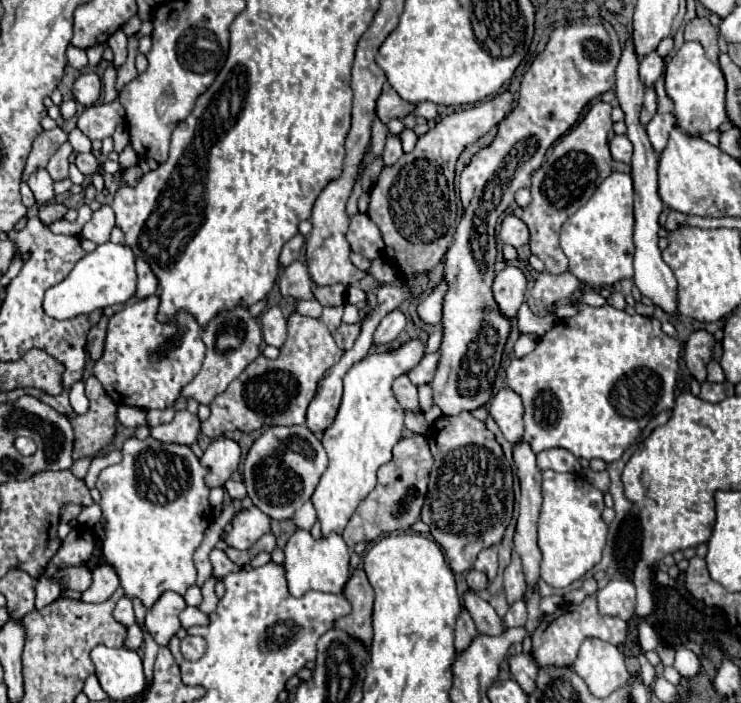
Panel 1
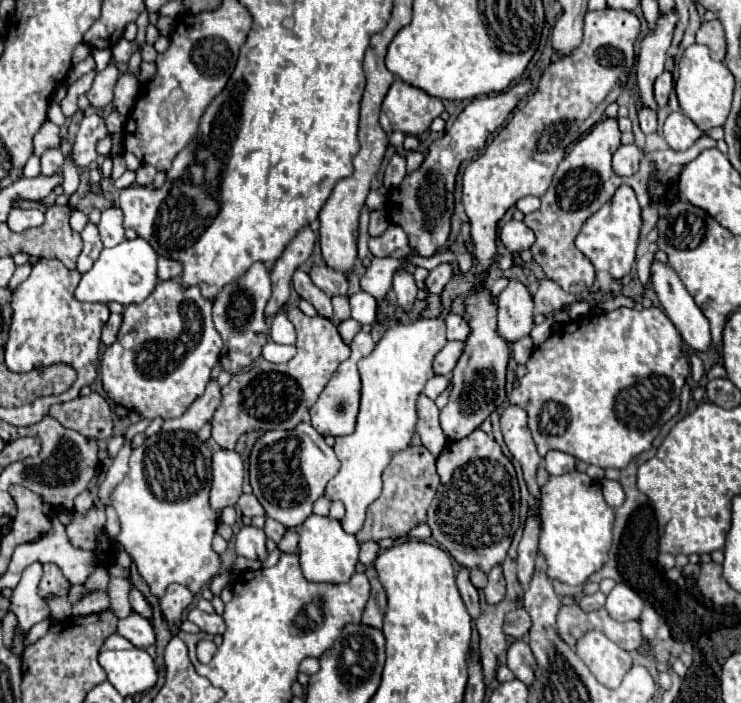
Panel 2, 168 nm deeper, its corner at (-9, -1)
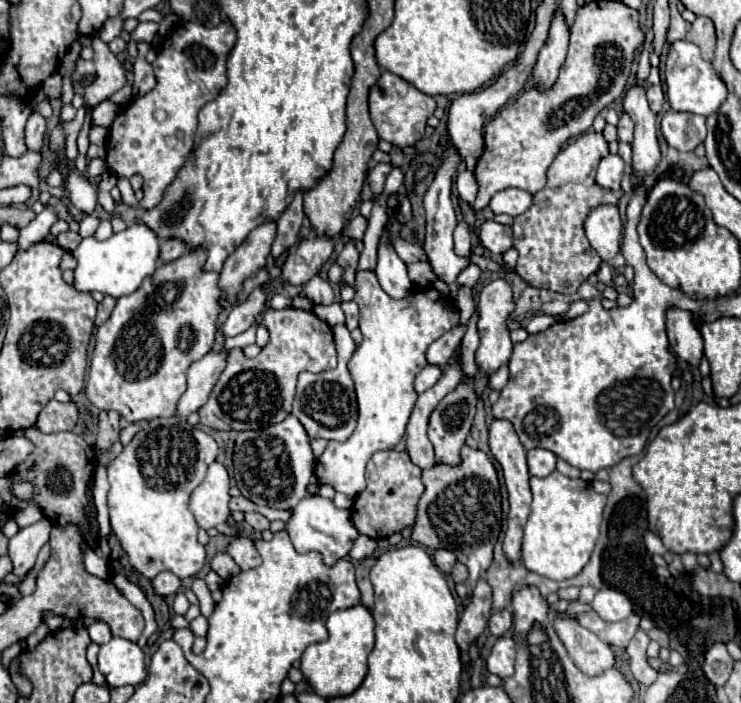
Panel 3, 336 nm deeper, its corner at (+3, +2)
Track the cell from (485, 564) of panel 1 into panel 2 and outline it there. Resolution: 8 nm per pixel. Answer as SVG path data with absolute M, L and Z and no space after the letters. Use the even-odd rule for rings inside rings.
M496 565L488 573L488 585L484 589L484 595L486 595L488 603L498 603L498 601L502 601L504 593L506 593L506 581L504 581L504 575L502 575L502 567Z

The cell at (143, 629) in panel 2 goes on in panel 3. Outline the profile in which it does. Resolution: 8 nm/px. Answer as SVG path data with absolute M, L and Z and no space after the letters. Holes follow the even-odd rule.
M94 622L94 624L88 628L88 632L90 632L92 642L96 642L96 644L106 644L106 642L109 642L110 638L112 638L110 628L108 628L104 622Z

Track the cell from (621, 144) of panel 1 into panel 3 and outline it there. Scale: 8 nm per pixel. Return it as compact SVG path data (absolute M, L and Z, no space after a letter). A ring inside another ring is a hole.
M608 154L604 160L600 160L598 164L598 174L596 174L596 182L600 188L604 190L618 190L620 188L620 180L624 174L624 162L618 154Z

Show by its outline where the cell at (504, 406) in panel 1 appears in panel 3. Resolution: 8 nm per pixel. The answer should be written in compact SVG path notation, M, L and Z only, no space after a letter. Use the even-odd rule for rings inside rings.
M494 420L490 424L490 452L492 456L498 460L498 464L502 466L502 474L504 474L504 484L508 490L508 502L510 502L510 510L508 510L508 530L504 536L504 554L508 560L520 560L520 546L522 546L522 530L524 524L530 516L530 502L532 502L532 494L530 494L530 474L528 474L528 464L526 464L526 450L520 444L512 424L508 424L508 420Z

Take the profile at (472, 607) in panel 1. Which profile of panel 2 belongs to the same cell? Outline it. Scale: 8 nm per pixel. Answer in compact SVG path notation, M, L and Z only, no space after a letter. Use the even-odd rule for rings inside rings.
M462 567L460 573L456 575L456 583L458 583L458 589L460 589L460 595L466 603L466 609L470 613L472 619L478 619L482 609L480 609L480 595L478 595L478 589L472 585L470 577L468 577L468 569Z

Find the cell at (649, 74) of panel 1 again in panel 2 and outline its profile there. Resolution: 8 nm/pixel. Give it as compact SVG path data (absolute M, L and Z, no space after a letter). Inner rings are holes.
M664 71L656 81L654 81L654 99L660 107L664 107L668 103L668 95L674 87L674 81L672 81L672 73L670 71Z

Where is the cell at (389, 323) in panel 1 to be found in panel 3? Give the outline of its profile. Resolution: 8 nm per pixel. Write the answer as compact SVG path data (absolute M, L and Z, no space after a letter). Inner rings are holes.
M384 234L378 244L376 276L382 290L392 298L404 298L412 290L412 282L406 272L406 264L396 254L390 238Z

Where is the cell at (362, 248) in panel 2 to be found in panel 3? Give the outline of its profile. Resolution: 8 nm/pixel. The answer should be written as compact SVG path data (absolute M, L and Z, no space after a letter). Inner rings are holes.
M346 244L336 262L344 270L344 276L340 280L340 286L352 284L354 282L354 276L356 276L356 266L358 266L358 250L356 250L356 246L354 244Z

